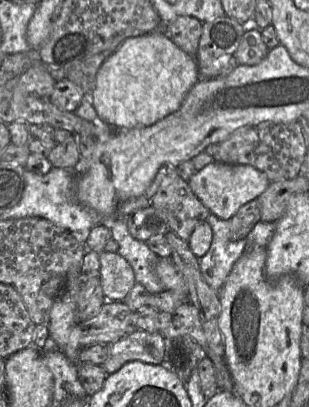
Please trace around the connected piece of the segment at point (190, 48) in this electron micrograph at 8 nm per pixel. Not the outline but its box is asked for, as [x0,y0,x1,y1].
[163,16,202,57]

